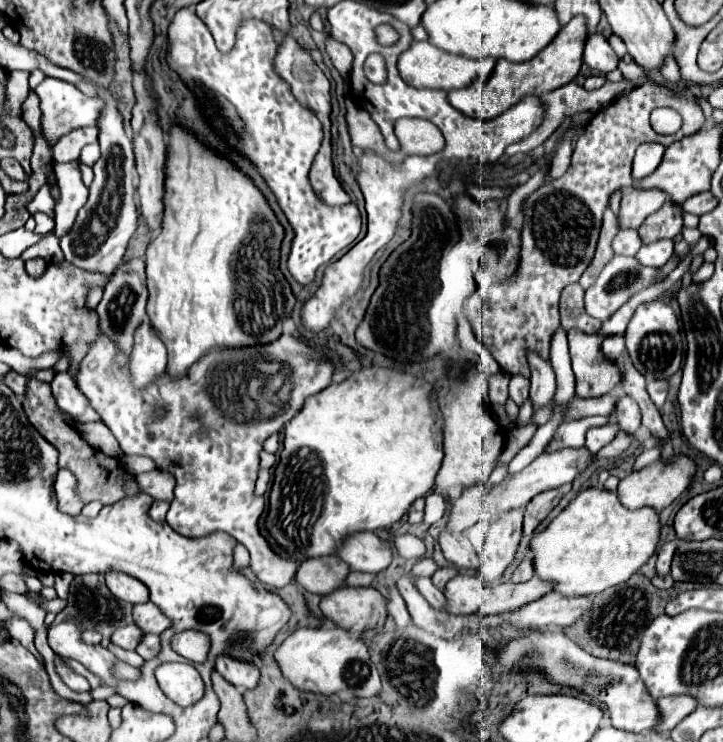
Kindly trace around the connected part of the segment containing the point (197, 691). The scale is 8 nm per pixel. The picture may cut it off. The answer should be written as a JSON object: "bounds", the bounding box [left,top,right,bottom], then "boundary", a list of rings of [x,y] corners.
{"bounds":[155,663,203,706],"boundary":[[[164,663],[155,671],[155,677],[161,690],[181,706],[191,706],[203,696],[203,680],[191,664]]]}

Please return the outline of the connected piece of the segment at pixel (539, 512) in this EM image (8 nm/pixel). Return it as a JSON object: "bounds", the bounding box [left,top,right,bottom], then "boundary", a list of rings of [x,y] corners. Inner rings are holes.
{"bounds":[523,486,569,536],"boundary":[[[561,486],[561,488],[547,490],[547,492],[541,492],[539,496],[535,496],[535,500],[531,500],[531,504],[527,504],[527,510],[525,510],[523,534],[531,536],[533,530],[547,518],[547,514],[557,506],[561,496],[565,496],[567,492],[569,492],[569,486]]]}

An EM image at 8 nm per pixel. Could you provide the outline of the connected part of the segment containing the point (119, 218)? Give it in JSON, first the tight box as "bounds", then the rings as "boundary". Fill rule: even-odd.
{"bounds":[59,84,139,274],"boundary":[[[97,84],[93,86],[97,88],[97,96],[103,100],[103,112],[97,124],[101,158],[93,166],[95,180],[89,188],[89,200],[79,210],[73,228],[59,238],[59,246],[67,262],[73,262],[75,266],[87,268],[91,272],[113,274],[115,268],[121,264],[127,244],[139,226],[139,214],[135,204],[137,172],[131,136],[125,132],[125,120],[117,110],[117,100],[107,88],[99,88]]]}

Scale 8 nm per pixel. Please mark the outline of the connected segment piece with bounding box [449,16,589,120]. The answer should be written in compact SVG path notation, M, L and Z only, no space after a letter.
M575 16L567 26L563 26L559 30L559 34L553 38L553 42L545 50L541 50L533 60L515 64L515 62L501 58L501 60L497 60L497 66L495 66L491 78L481 88L477 88L477 84L473 84L463 90L451 90L449 102L453 108L463 112L465 116L479 118L479 120L493 120L495 116L503 114L513 104L517 104L529 92L545 94L545 92L557 90L557 88L573 82L573 78L579 74L581 64L583 64L583 48L585 48L587 36L589 36L587 20L583 20L583 16Z

